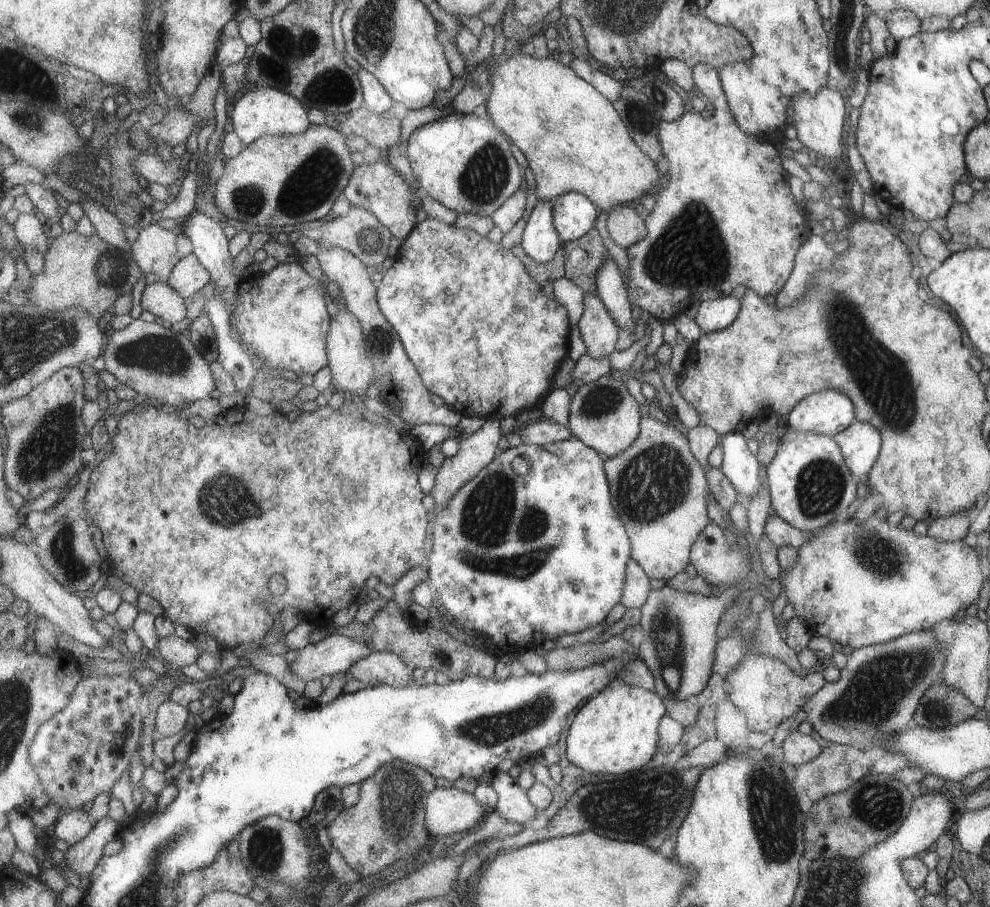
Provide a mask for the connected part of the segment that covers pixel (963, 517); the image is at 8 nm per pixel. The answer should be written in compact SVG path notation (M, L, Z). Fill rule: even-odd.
M968 509L956 515L936 518L928 524L926 535L941 542L961 541L967 534L972 516L973 513Z

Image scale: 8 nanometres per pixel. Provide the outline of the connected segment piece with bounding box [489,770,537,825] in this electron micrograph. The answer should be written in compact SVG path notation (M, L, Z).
M494 770L489 784L496 792L494 810L511 822L523 825L537 814L536 808L527 800L525 790L517 786L506 772Z

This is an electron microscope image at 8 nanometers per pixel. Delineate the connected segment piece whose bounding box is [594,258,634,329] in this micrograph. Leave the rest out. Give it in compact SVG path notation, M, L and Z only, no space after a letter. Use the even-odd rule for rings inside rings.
M605 259L594 274L595 292L605 305L610 319L619 328L629 329L634 323L624 281L621 278L617 264L612 259Z

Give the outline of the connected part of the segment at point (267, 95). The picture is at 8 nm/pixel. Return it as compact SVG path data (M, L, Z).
M256 87L254 91L243 95L234 106L230 121L233 132L246 144L259 140L263 135L296 135L311 128L307 108L296 96L282 90L269 87Z

